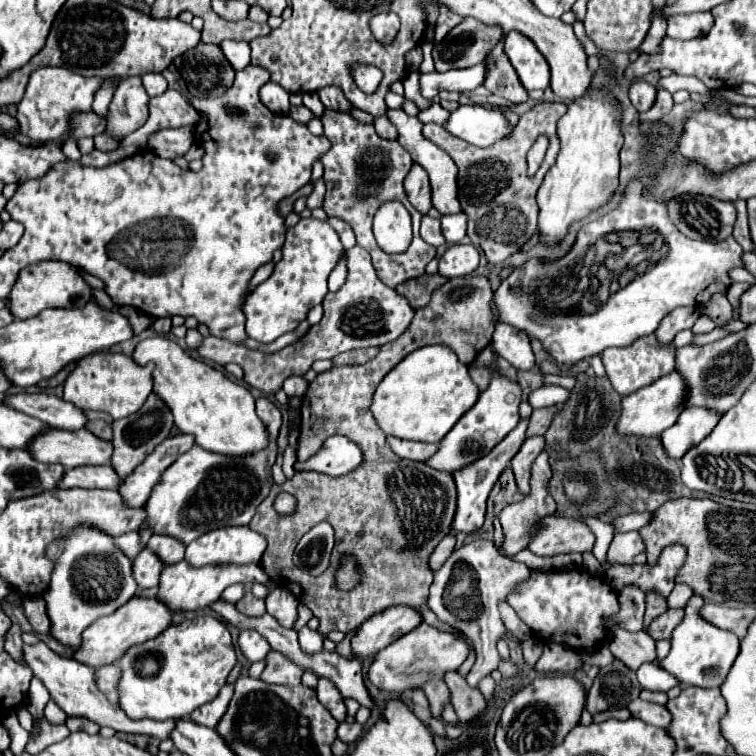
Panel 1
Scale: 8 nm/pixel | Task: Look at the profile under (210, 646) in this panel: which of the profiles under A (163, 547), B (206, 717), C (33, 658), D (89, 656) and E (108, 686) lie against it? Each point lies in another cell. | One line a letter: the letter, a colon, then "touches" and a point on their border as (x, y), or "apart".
A: apart
B: touches (207, 701)
C: touches (143, 717)
D: touches (144, 641)
E: touches (117, 682)

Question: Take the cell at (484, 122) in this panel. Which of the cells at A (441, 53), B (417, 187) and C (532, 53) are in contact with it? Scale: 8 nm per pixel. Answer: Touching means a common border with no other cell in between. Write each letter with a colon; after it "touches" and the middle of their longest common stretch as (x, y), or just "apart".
A: apart
B: apart
C: apart

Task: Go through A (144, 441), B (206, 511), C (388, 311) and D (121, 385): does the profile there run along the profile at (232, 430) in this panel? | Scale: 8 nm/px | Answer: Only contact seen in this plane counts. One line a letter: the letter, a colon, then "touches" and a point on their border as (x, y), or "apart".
A: touches (167, 408)
B: touches (245, 453)
C: touches (209, 362)
D: touches (145, 366)

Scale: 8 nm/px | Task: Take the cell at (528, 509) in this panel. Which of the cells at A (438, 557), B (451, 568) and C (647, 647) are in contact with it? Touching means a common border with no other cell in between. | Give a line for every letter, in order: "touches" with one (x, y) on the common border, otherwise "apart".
A: apart
B: touches (502, 554)
C: apart

